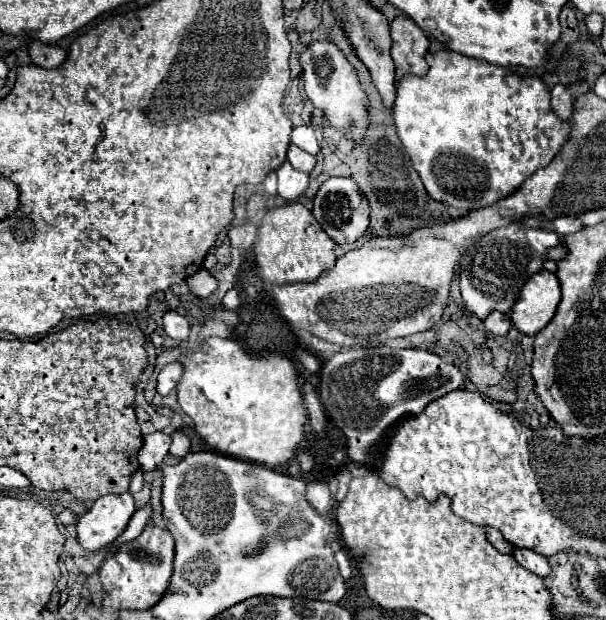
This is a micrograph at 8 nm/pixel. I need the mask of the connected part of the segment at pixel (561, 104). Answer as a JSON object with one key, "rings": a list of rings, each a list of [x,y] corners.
{"rings":[[[555,85],[551,91],[551,107],[561,119],[571,119],[573,113],[573,97],[563,85]]]}

